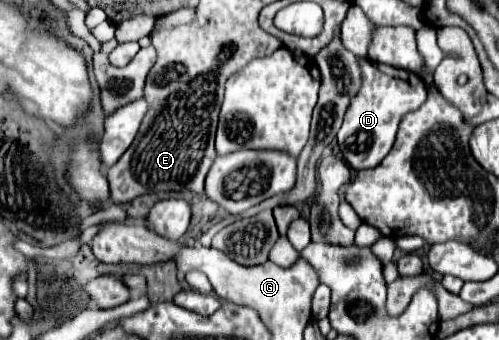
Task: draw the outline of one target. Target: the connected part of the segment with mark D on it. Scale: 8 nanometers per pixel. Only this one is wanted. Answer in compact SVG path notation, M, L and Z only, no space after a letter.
M358 58L358 62L362 70L362 84L346 110L344 124L338 132L338 146L342 150L342 156L354 170L378 166L394 144L402 116L420 108L426 100L426 84L420 76L380 62L372 62L368 58Z

